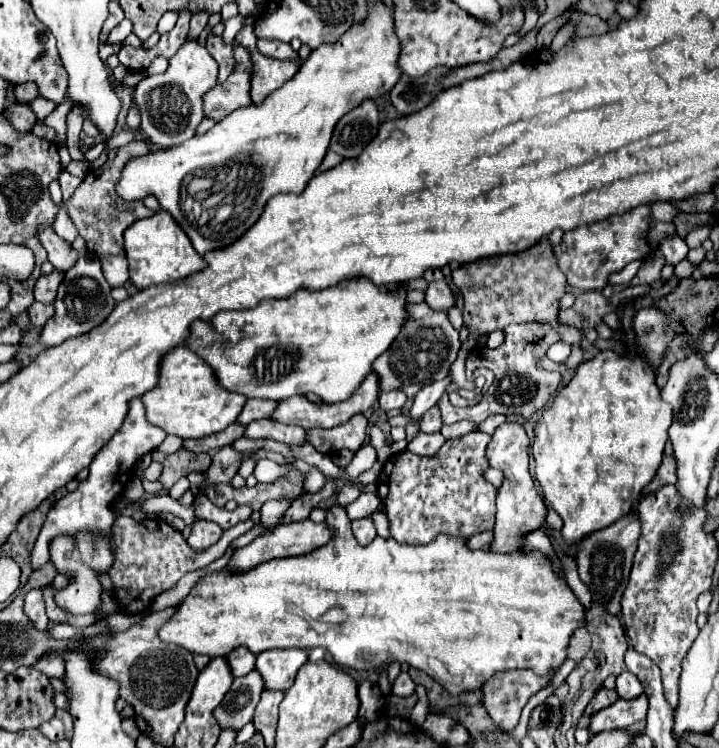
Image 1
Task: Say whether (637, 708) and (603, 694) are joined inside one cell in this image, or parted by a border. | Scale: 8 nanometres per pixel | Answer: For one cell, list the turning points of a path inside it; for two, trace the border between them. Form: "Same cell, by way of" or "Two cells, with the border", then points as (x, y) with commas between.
Two cells, with the border (590, 717), (593, 713), (597, 713), (597, 711), (601, 711), (605, 707), (610, 707), (620, 698)

